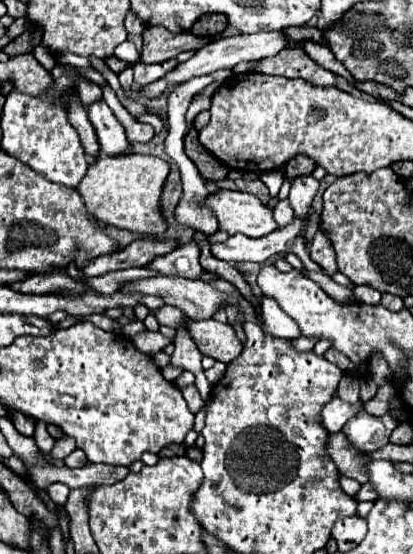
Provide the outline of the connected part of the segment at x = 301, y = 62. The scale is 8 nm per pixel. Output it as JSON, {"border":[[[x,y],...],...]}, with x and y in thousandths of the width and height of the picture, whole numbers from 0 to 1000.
{"border":[[[695,87],[680,90],[671,101],[637,105],[627,112],[584,112],[564,123],[569,134],[588,130],[632,130],[656,137],[690,137],[690,141],[729,141],[763,155],[801,155],[816,144],[816,134],[768,119],[734,87]]]}

